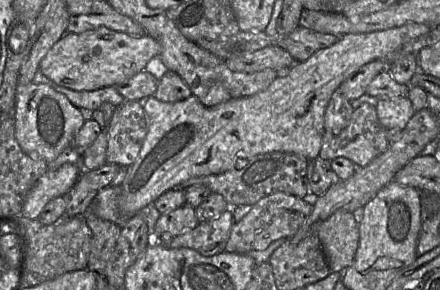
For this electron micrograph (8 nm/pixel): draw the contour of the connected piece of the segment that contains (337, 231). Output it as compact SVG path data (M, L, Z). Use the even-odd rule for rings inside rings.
M362 208L354 214L338 210L317 228L322 251L331 272L343 272L354 260L359 244Z

